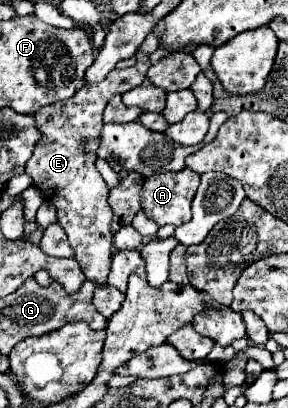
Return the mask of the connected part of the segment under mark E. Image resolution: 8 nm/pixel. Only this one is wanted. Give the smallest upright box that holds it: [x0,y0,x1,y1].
[26,52,150,284]

